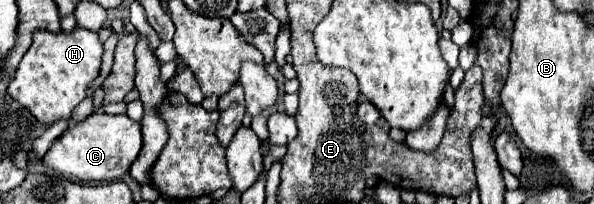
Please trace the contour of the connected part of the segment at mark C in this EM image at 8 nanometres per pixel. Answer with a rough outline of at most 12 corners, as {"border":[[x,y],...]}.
{"border":[[93,112],[43,162],[81,182],[119,180],[141,152],[141,124]]}

